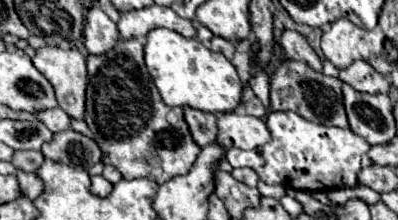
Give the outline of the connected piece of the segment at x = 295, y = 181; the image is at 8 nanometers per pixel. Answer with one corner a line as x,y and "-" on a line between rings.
290,110
270,112
266,116
266,124
272,134
272,142
254,150
230,148
226,152
226,160
232,164
232,168
248,166
266,184
280,184
284,188
304,192
324,192
326,188
352,188
356,184
358,172
372,164
366,154
370,150
370,144
352,130
314,124

